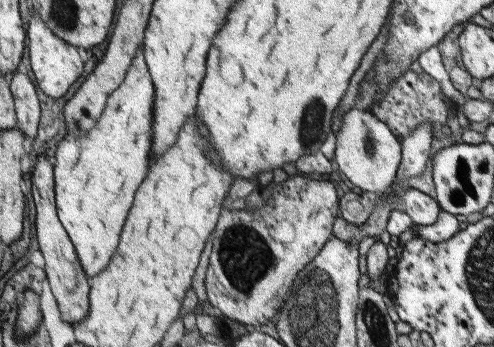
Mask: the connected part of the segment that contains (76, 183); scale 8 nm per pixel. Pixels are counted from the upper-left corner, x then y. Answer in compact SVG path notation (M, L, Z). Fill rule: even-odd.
M139 47L124 82L111 93L96 129L89 131L86 137L68 131L56 150L53 164L56 213L77 246L86 275L98 275L109 267L136 189L146 177L148 151L152 145L152 101L154 87L142 47Z

